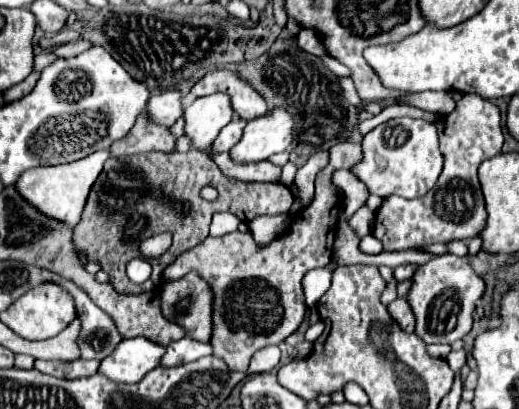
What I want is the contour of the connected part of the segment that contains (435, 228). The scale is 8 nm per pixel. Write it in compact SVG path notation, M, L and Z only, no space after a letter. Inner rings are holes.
M463 94L455 110L447 116L441 116L435 126L439 132L445 168L437 184L423 198L405 200L391 196L383 200L381 208L375 214L373 236L383 242L385 251L403 251L433 242L465 240L477 236L483 228L487 214L477 180L477 168L481 160L493 158L501 152L501 112L493 102L479 98L479 94Z

